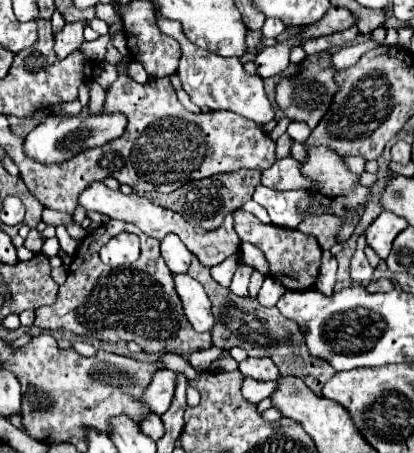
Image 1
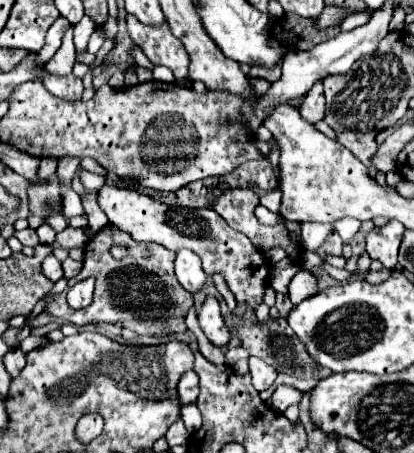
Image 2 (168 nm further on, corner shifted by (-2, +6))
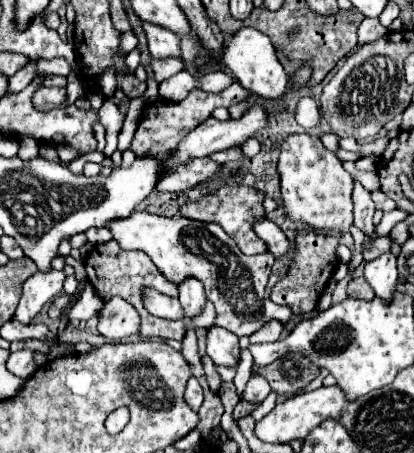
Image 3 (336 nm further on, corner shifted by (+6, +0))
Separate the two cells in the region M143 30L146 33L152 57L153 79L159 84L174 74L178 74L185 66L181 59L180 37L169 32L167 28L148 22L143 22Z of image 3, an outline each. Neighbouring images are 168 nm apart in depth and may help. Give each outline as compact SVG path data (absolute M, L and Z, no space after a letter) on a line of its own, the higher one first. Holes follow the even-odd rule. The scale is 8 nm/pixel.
M143 22L143 30L146 33L149 52L153 59L173 58L182 60L180 37L177 34L169 32L167 28L155 26L148 22Z
M167 58L166 60L151 59L151 68L153 71L153 79L159 84L167 80L174 74L178 74L184 68L182 60Z

